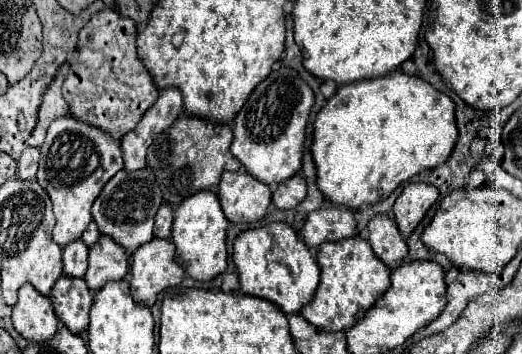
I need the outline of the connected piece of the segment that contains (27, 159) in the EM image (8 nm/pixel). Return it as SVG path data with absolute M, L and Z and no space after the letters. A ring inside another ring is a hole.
M29 147L21 153L19 161L17 161L17 177L21 181L29 181L35 179L37 173L37 161L39 161L39 149L37 147Z

